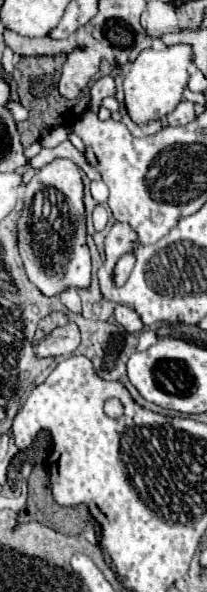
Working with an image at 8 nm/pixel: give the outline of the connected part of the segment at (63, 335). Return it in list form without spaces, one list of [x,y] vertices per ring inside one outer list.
[[[74,323],[54,329],[48,333],[40,345],[36,345],[36,357],[62,357],[70,355],[80,345],[80,331]]]

